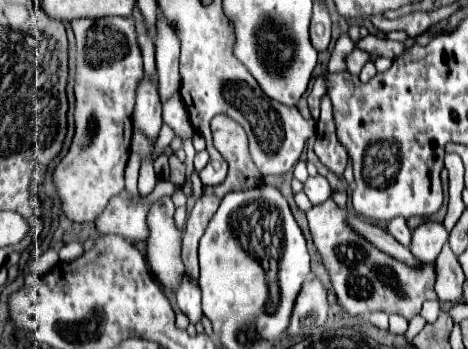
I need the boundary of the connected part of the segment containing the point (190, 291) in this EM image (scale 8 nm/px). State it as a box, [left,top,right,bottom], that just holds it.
[176,274,202,322]

